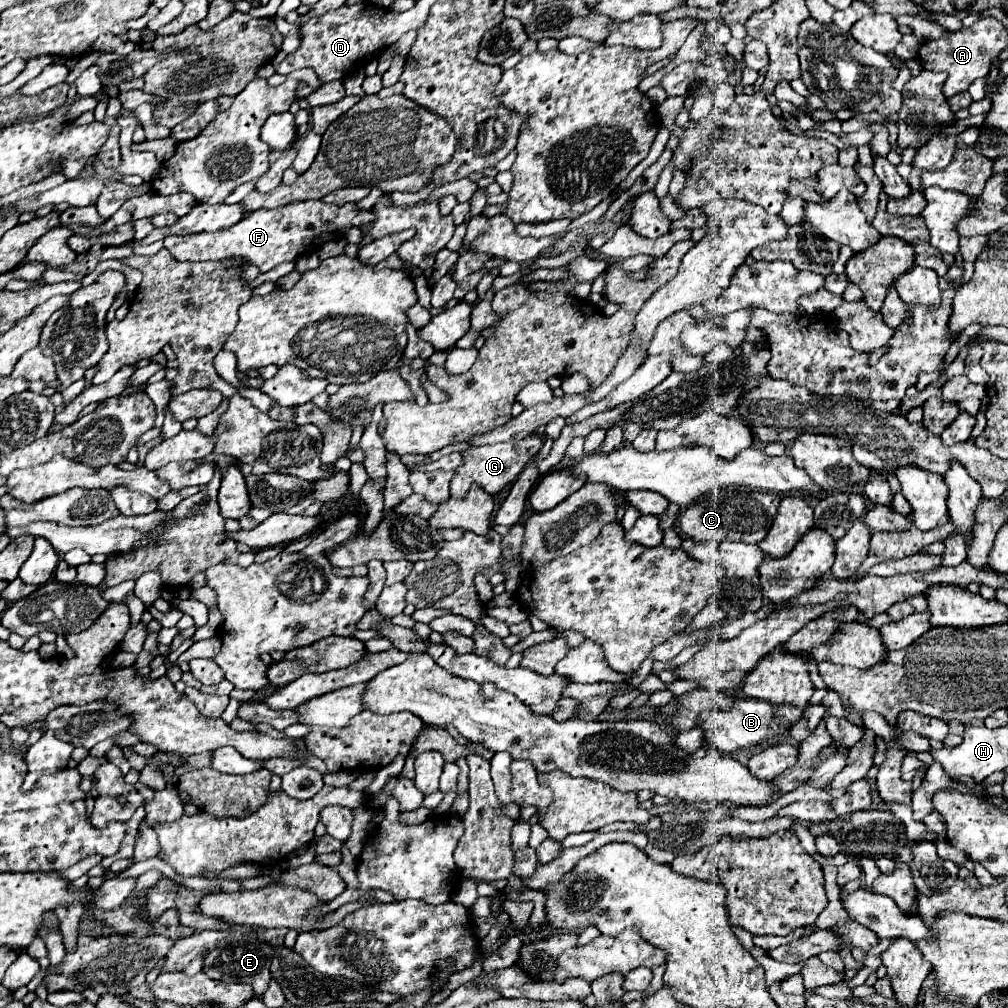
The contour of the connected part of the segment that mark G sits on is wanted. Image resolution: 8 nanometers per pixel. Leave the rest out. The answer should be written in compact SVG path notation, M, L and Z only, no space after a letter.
M528 435L528 437L518 439L518 441L506 441L506 443L480 445L480 447L466 449L462 453L462 465L456 469L456 473L450 481L450 495L464 497L472 483L480 485L490 495L498 493L500 489L504 489L508 483L512 483L522 473L526 463L538 455L540 447L542 447L542 439L538 435Z

